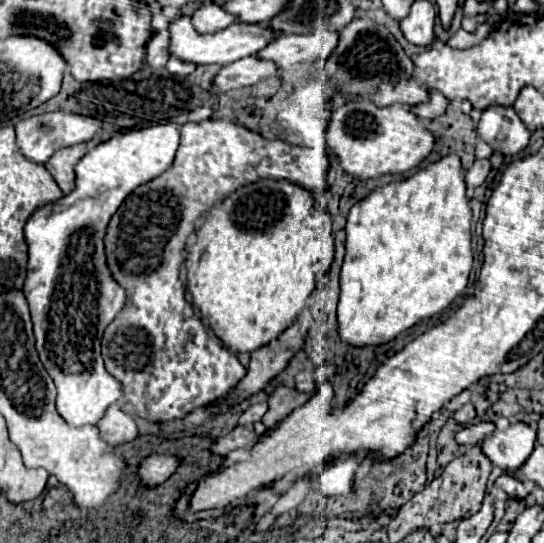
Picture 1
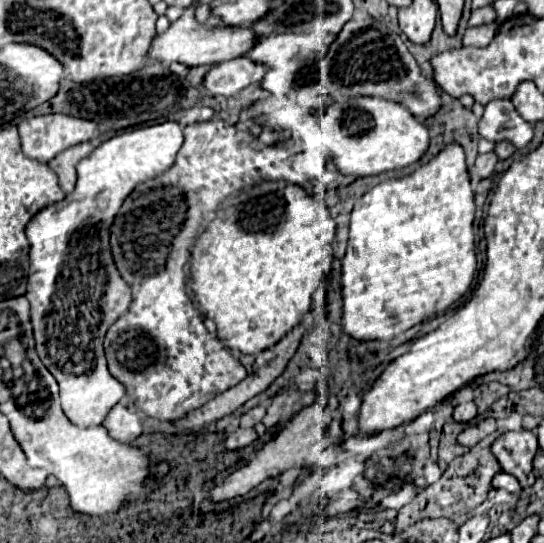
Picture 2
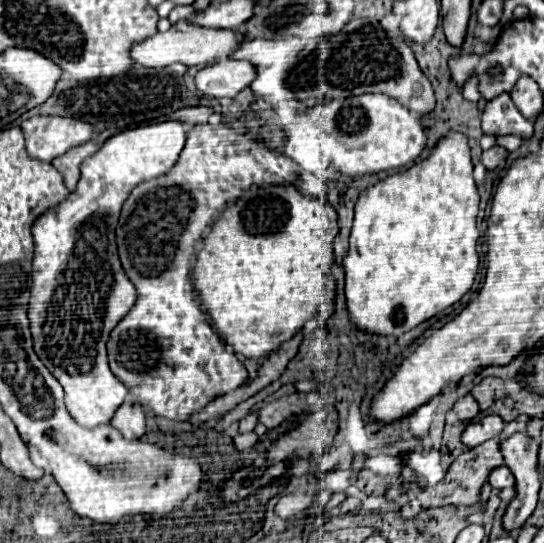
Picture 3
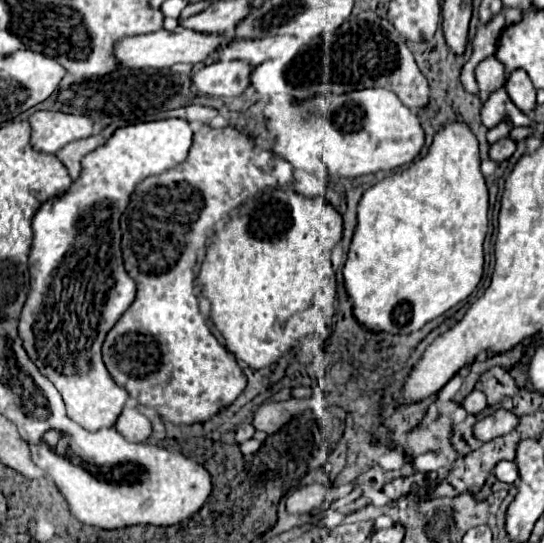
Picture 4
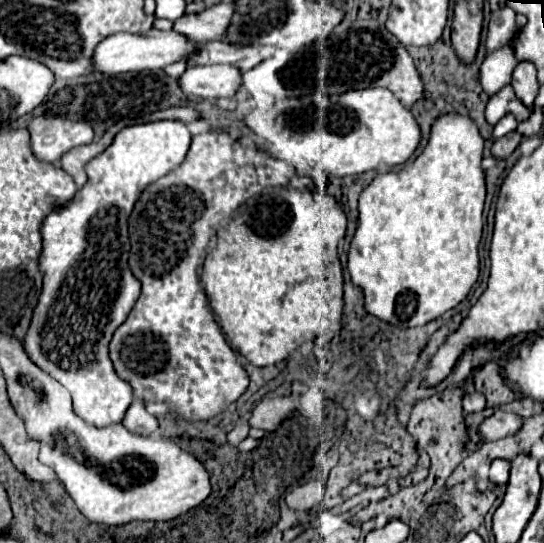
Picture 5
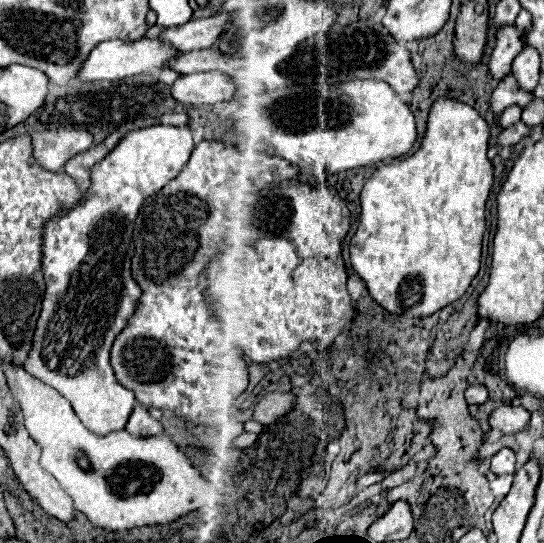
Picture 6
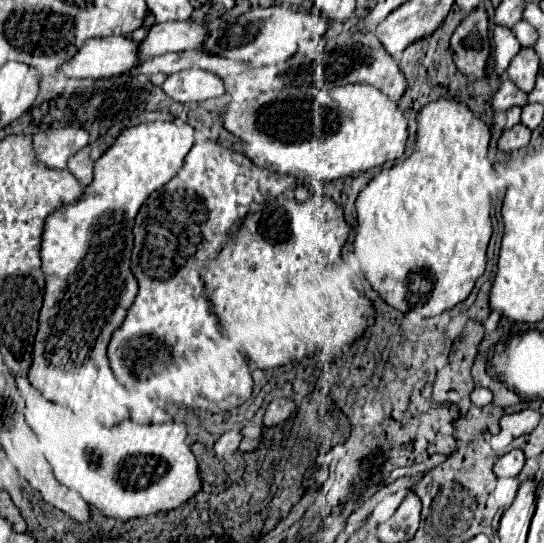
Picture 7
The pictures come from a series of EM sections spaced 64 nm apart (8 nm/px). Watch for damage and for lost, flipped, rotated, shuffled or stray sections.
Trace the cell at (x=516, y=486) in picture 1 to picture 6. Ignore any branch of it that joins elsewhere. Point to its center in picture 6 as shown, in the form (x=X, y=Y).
(x=505, y=462)

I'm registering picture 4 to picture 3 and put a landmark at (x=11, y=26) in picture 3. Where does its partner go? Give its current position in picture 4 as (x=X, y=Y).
(x=19, y=24)

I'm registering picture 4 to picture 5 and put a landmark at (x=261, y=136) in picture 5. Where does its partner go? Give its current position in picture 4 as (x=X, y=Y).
(x=265, y=135)

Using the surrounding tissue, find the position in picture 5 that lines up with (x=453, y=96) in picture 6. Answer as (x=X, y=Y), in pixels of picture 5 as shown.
(x=452, y=102)

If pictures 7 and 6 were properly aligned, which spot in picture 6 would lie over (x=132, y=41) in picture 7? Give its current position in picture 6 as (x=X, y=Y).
(x=135, y=45)

